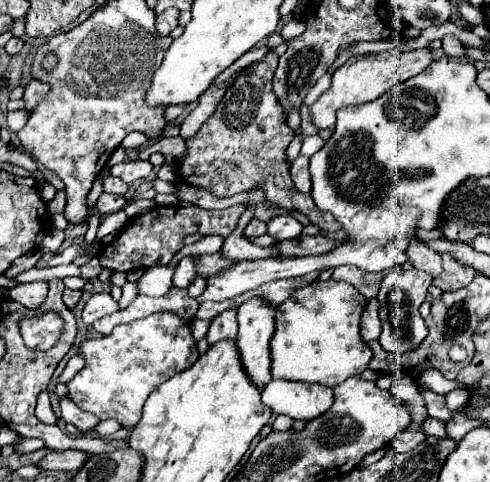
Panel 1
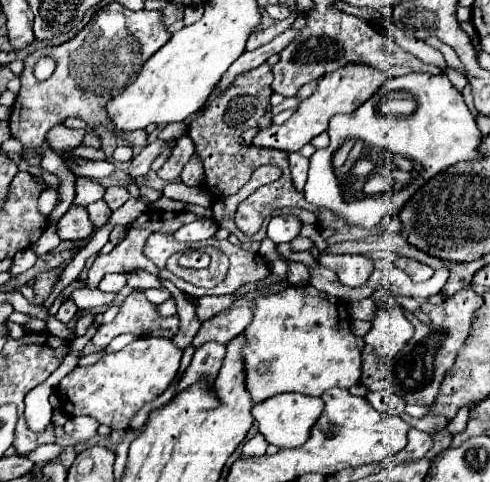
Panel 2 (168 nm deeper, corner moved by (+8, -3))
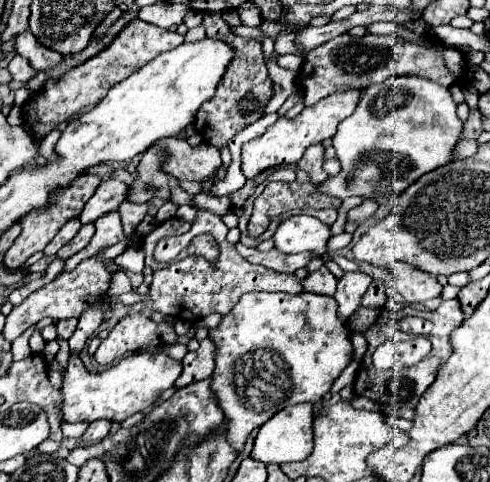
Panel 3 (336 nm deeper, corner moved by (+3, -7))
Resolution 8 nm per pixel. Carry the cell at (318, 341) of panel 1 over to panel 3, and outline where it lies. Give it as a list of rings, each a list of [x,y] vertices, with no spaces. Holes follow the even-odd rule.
[[[301,291],[297,295],[285,293],[245,293],[217,329],[211,329],[209,337],[217,345],[213,391],[219,399],[219,407],[229,421],[229,441],[241,451],[247,435],[269,421],[277,411],[297,403],[317,403],[329,391],[333,381],[353,359],[353,345],[347,337],[349,329],[337,319],[337,301],[333,297]]]

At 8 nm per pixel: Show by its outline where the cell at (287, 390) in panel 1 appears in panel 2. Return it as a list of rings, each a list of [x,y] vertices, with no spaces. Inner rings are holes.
[[[276,395],[276,399],[266,399],[260,403],[260,407],[252,407],[252,417],[258,423],[258,431],[270,445],[280,449],[294,449],[308,441],[310,429],[322,411],[322,399],[308,399],[308,395]]]

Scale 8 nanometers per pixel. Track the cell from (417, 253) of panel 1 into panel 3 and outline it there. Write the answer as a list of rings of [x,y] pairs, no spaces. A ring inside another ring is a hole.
[[[399,263],[395,277],[397,277],[397,291],[403,295],[407,305],[425,303],[427,299],[439,297],[443,289],[433,275],[417,271],[417,267],[409,267],[407,263]]]

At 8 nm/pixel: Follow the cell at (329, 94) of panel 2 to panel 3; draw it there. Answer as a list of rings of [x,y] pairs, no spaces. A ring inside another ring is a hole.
[[[349,89],[349,91],[339,91],[339,93],[333,93],[333,95],[327,95],[317,105],[305,107],[301,111],[301,115],[295,117],[295,119],[279,117],[279,121],[273,123],[261,137],[243,145],[241,169],[243,169],[245,177],[251,179],[251,177],[255,177],[257,173],[261,173],[269,167],[277,167],[277,165],[285,165],[285,163],[297,163],[303,157],[307,147],[317,145],[325,139],[331,139],[337,131],[337,125],[345,117],[353,115],[353,111],[357,109],[357,103],[361,101],[361,91],[363,89]]]

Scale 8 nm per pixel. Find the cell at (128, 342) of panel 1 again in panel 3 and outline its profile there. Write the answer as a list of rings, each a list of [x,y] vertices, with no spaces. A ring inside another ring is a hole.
[[[135,351],[133,355],[125,355],[119,363],[107,367],[101,373],[91,373],[83,365],[77,353],[69,353],[69,365],[65,371],[65,381],[61,387],[63,395],[63,419],[69,423],[93,423],[97,419],[109,421],[125,421],[137,411],[145,411],[153,405],[159,395],[173,387],[177,377],[181,375],[181,363],[167,357],[165,353],[143,353]]]

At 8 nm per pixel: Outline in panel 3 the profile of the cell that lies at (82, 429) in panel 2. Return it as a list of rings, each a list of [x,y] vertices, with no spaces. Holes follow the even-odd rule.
[[[107,419],[93,421],[93,423],[89,423],[87,431],[81,435],[81,441],[83,443],[97,443],[97,441],[101,441],[101,439],[107,437],[109,427],[111,427],[111,421],[107,421]]]

